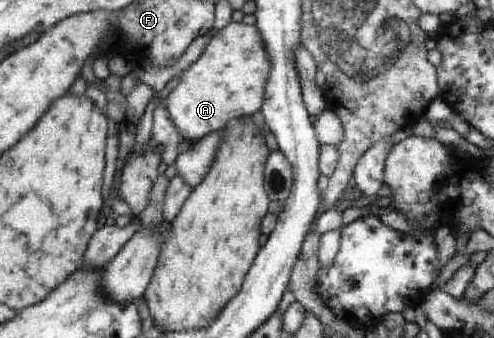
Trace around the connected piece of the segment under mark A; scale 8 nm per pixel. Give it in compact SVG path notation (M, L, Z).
M230 22L227 26L220 29L209 44L203 51L199 60L189 66L187 69L183 70L183 75L181 75L181 80L178 85L171 91L169 98L167 100L167 105L165 106L175 127L180 135L184 135L181 137L181 140L201 140L202 138L207 137L210 135L211 132L223 130L229 123L232 121L236 121L237 119L247 118L252 115L255 115L257 111L262 109L263 102L265 99L265 91L266 91L266 83L267 78L270 75L271 71L271 62L270 57L268 56L266 50L266 42L263 41L262 33L255 27L255 25L243 24L243 22Z

